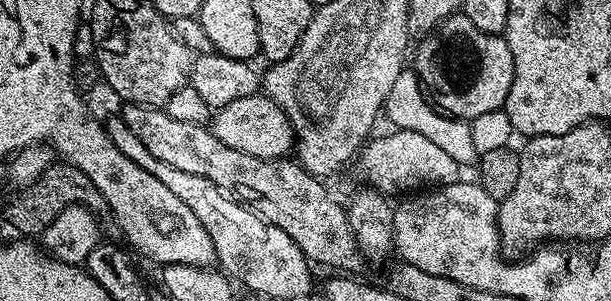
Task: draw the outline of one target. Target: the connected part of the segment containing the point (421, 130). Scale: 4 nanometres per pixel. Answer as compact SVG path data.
M406 69L399 73L399 78L395 80L391 93L387 93L383 115L384 118L387 117L393 122L394 128L402 131L414 131L423 137L427 137L427 141L443 148L456 163L468 165L468 163L476 164L478 162L479 154L472 140L470 124L454 119L438 110L427 98L421 80L417 78L416 70Z

